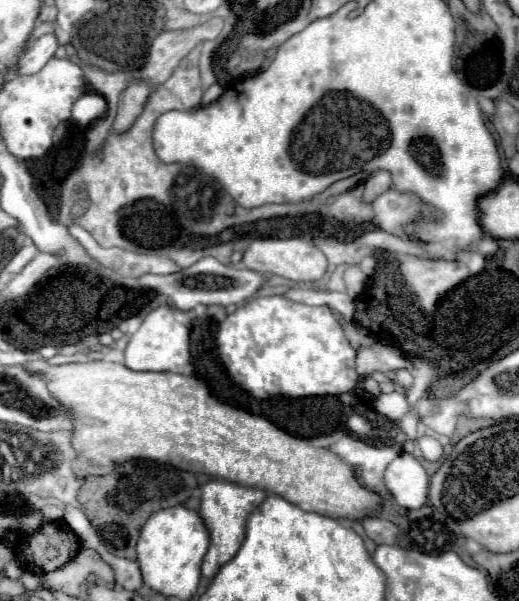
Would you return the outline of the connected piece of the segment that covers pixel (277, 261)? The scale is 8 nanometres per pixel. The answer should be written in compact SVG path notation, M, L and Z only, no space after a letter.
M254 238L249 248L243 252L241 260L247 268L263 274L277 274L293 282L313 282L321 280L327 272L327 258L325 254L313 246L305 244L301 238Z

